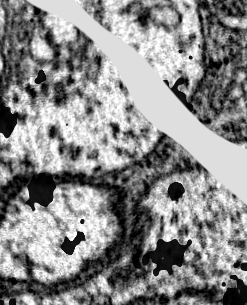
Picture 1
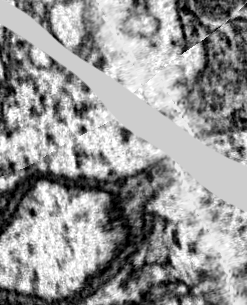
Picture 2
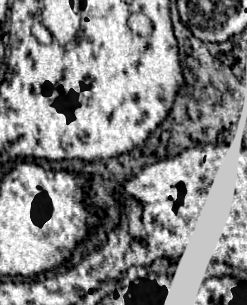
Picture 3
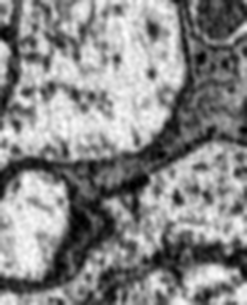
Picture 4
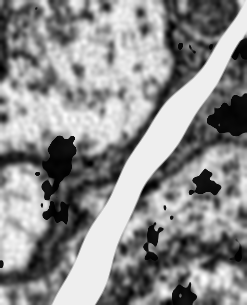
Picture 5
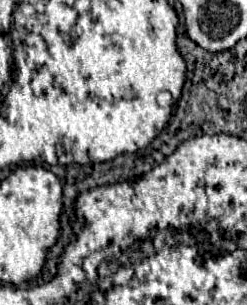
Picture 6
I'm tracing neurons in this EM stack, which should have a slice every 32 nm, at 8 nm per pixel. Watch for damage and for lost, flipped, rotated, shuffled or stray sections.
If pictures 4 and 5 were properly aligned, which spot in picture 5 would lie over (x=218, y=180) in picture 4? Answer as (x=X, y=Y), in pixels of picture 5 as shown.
(x=230, y=186)

